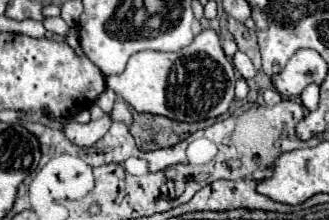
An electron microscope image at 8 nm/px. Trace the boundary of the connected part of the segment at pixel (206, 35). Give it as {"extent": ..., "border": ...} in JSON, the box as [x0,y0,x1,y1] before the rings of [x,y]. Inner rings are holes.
{"extent":[106,29,236,121],"border":[[[204,29],[194,37],[192,45],[186,47],[186,53],[192,53],[192,57],[182,57],[172,61],[168,53],[140,51],[128,59],[124,73],[110,75],[106,79],[106,85],[120,99],[132,105],[138,113],[162,115],[174,121],[202,121],[202,119],[210,119],[226,113],[230,103],[234,101],[236,77],[234,77],[234,67],[230,59],[222,51],[218,35],[212,29]],[[198,55],[206,55],[206,57],[198,57]],[[194,59],[202,59],[198,61],[196,71],[194,71],[194,65],[190,65],[194,63]],[[218,65],[222,67],[224,73],[220,71]]]}

